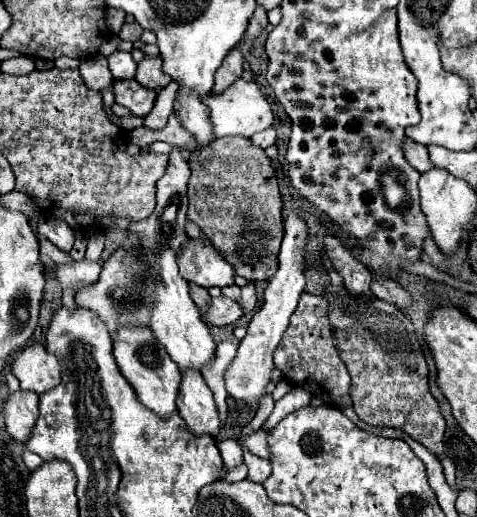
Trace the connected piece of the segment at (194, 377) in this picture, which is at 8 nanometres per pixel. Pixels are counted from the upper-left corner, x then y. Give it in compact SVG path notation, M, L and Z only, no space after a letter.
M196 370L182 372L180 394L178 394L178 412L186 420L186 424L196 434L218 436L220 418L218 408L212 398L212 390L204 382L202 374Z

